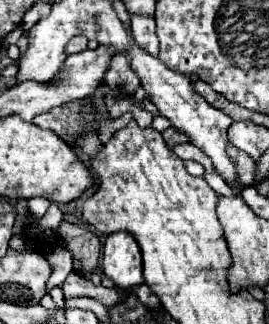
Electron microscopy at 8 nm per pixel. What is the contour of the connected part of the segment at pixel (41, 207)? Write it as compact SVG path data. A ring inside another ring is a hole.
M30 198L30 200L28 200L28 208L30 208L32 214L36 214L38 218L42 218L42 216L46 214L48 206L50 206L50 200L46 200L46 198Z

